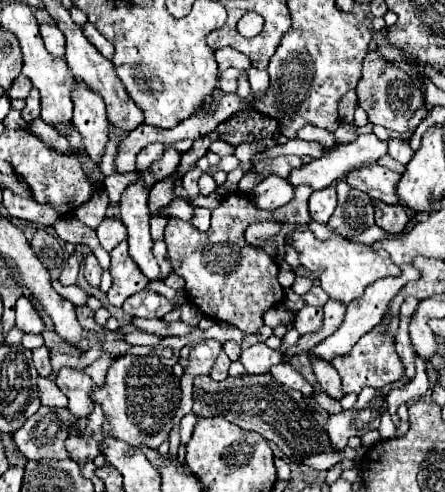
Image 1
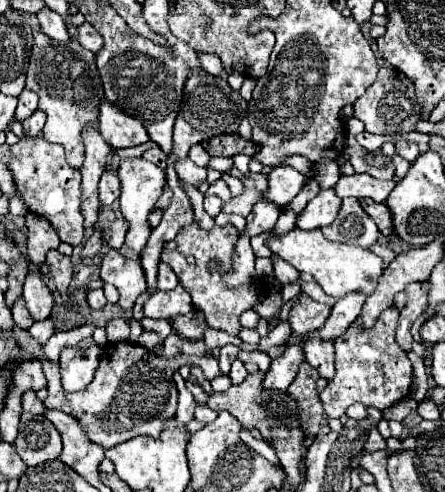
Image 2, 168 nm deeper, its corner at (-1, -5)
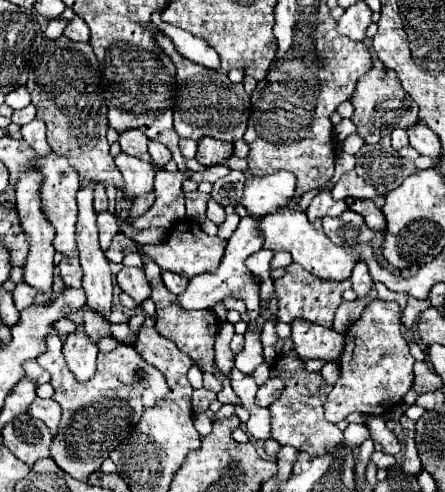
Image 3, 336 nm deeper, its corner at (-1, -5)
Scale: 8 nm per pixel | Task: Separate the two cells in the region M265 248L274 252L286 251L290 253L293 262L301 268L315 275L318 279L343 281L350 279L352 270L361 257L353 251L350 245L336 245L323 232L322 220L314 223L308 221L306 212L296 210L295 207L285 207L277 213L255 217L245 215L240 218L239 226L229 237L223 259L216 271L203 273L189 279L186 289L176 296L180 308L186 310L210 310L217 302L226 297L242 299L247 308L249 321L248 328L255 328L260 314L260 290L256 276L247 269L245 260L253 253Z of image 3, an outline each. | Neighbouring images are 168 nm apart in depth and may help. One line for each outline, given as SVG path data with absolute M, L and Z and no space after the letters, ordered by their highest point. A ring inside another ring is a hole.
M293 206L261 217L259 229L262 230L264 237L263 248L274 252L290 253L294 264L301 266L318 279L331 281L350 279L353 268L361 259L350 245L333 243L323 232L322 220L311 223L308 221L306 212L296 210Z
M245 215L240 218L239 226L229 237L223 259L216 271L203 273L189 279L186 289L176 296L180 308L186 310L210 310L217 302L222 302L226 297L237 297L242 299L247 308L249 321L248 328L255 328L256 320L260 314L260 290L256 276L247 269L245 260L253 253L257 253L263 248L264 237L262 230L259 229L259 217Z

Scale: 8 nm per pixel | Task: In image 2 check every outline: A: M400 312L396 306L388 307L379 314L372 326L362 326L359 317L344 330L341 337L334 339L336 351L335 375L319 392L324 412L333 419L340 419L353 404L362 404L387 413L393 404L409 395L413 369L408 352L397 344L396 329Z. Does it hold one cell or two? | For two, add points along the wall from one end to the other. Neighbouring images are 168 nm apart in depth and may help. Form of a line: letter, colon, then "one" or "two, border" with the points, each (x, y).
A: one

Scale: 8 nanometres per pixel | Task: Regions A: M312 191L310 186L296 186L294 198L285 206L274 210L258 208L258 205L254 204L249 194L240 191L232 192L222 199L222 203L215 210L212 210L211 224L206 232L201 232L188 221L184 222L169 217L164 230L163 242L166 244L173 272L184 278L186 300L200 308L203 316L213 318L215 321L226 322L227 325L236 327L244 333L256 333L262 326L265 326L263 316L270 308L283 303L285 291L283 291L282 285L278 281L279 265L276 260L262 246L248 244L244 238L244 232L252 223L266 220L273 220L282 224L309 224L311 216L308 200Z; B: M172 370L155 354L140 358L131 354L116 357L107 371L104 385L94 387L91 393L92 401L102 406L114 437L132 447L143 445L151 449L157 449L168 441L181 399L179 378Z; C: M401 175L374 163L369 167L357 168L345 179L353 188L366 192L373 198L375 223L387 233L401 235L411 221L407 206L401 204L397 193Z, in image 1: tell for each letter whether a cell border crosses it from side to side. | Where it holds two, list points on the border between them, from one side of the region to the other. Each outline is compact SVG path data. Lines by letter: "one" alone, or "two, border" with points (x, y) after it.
A: one
B: one
C: two, border (373, 201), (381, 200), (388, 204), (400, 203)

